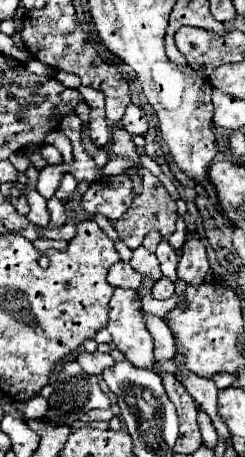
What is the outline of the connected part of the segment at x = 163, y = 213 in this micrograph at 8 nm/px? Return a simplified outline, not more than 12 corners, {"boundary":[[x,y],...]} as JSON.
{"boundary":[[148,171],[142,193],[122,219],[120,239],[136,249],[156,229],[174,233],[176,201]]}

